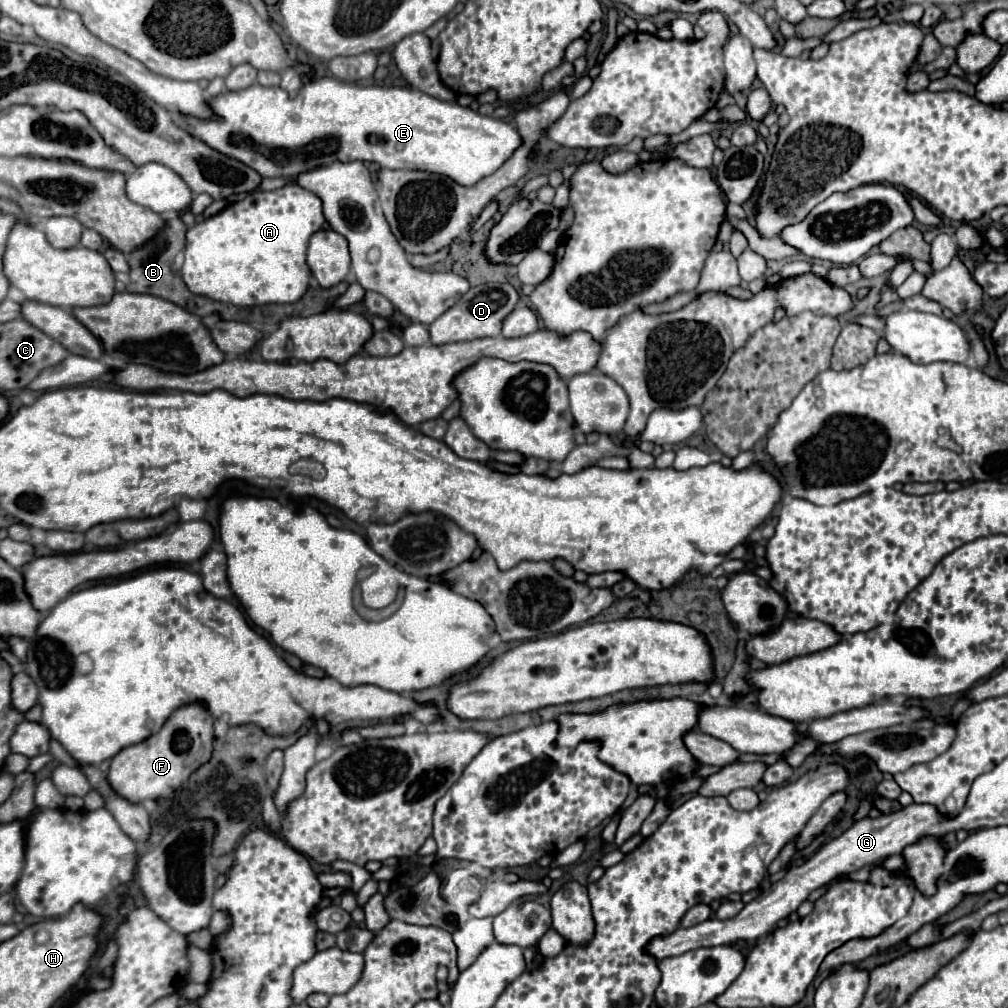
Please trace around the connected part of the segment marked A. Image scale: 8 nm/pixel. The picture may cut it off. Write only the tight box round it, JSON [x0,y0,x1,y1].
[180,185,324,305]

